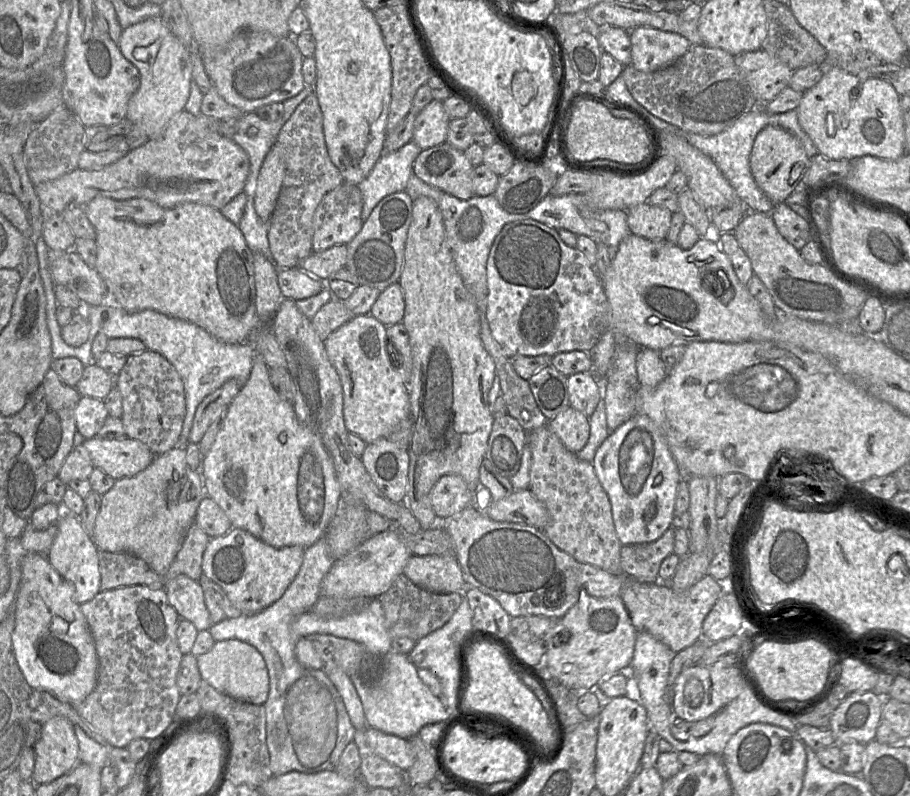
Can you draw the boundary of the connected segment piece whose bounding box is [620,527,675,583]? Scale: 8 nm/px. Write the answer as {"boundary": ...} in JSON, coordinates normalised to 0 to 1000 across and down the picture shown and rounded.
{"boundary":[[[734,663],[721,680],[707,683],[684,685],[681,709],[685,721],[709,732],[724,730],[727,705],[741,691],[742,663]]]}

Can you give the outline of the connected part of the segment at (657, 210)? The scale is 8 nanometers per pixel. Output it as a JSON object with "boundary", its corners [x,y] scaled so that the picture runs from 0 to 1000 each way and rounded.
{"boundary":[[[711,254],[689,264],[689,280],[695,294],[715,302],[727,302],[734,293],[738,268],[731,260]]]}

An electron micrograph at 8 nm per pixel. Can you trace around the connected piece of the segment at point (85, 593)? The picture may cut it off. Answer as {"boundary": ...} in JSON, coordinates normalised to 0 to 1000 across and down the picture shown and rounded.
{"boundary":[[[69,642],[60,660],[63,661],[63,671],[51,701],[68,726],[80,735],[82,755],[89,760],[101,754],[111,742],[111,724],[108,709],[109,691],[100,673],[91,663],[86,648]]]}

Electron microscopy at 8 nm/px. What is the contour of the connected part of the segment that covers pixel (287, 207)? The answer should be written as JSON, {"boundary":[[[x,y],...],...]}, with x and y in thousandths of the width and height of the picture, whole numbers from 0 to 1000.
{"boundary":[[[345,116],[326,133],[310,158],[303,182],[311,190],[314,212],[303,260],[295,280],[295,304],[304,337],[326,337],[343,318],[344,271],[348,259],[357,244],[377,229],[359,191],[354,141]]]}

